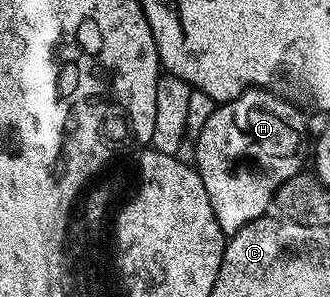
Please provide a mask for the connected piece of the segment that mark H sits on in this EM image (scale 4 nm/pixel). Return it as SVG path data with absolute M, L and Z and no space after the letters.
M252 87L249 91L240 93L240 97L218 105L212 115L208 117L208 121L204 123L204 127L200 129L196 138L193 140L195 141L194 160L192 160L193 166L197 168L199 177L203 179L204 189L206 189L208 193L208 201L214 204L215 219L226 233L239 231L244 225L248 225L252 221L256 221L267 214L267 212L271 210L274 195L280 189L280 185L303 170L302 138L306 135L306 119L298 111L301 110L299 110L295 104L291 103L290 100L283 99L279 92L263 89L261 87Z

